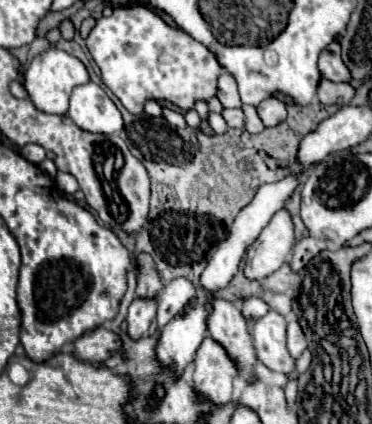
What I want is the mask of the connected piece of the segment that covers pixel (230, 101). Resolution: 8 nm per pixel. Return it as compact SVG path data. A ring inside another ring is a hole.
M222 72L218 78L218 100L222 102L224 108L240 108L240 96L236 90L236 80L228 74Z

